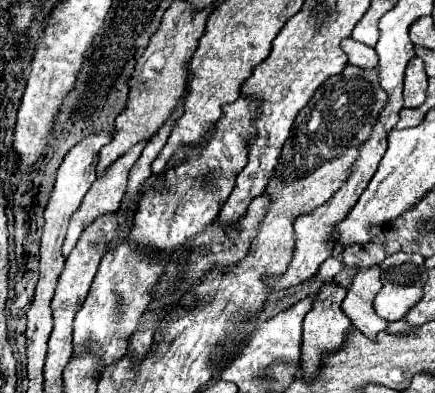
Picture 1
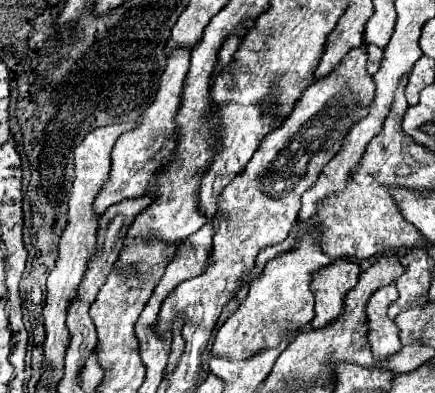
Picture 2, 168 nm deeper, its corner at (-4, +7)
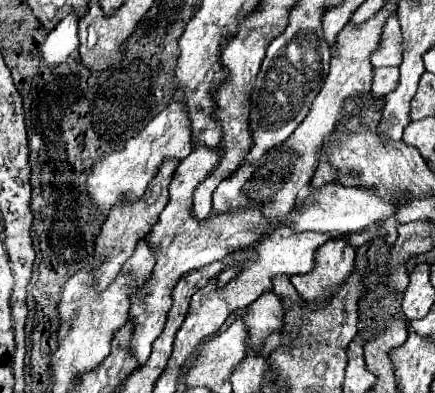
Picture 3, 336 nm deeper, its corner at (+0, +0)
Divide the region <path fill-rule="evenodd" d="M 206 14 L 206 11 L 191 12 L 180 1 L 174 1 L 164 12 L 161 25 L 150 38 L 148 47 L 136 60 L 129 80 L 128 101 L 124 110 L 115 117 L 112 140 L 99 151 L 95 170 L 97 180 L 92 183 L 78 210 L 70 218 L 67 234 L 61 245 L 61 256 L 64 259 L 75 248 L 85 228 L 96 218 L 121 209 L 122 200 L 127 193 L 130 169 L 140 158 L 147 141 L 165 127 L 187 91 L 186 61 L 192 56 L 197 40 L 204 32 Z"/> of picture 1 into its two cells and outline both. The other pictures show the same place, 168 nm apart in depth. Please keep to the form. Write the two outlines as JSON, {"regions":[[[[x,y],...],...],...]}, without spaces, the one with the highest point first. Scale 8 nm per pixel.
{"regions":[[[[180,1],[171,3],[164,12],[159,29],[152,35],[148,47],[135,62],[129,80],[128,101],[124,110],[115,117],[112,140],[99,151],[95,170],[97,179],[103,179],[107,168],[130,148],[156,136],[172,117],[187,91],[186,61],[192,56],[197,40],[204,32],[206,14],[206,11],[191,12],[189,7],[182,6]]],[[[144,141],[143,143],[139,143],[136,147],[130,148],[130,150],[125,152],[123,156],[120,156],[120,159],[116,160],[111,167],[107,168],[103,179],[97,179],[92,183],[92,187],[88,190],[88,193],[84,195],[84,199],[82,199],[78,210],[76,210],[70,218],[67,234],[63,245],[61,245],[61,256],[63,256],[64,259],[67,258],[73,248],[75,248],[76,243],[78,243],[80,236],[83,235],[85,228],[92,224],[96,218],[111,212],[118,212],[119,209],[121,209],[122,200],[124,199],[124,195],[127,193],[130,169],[134,166],[135,162],[138,161],[138,158],[140,158],[146,143],[147,141]]]]}

